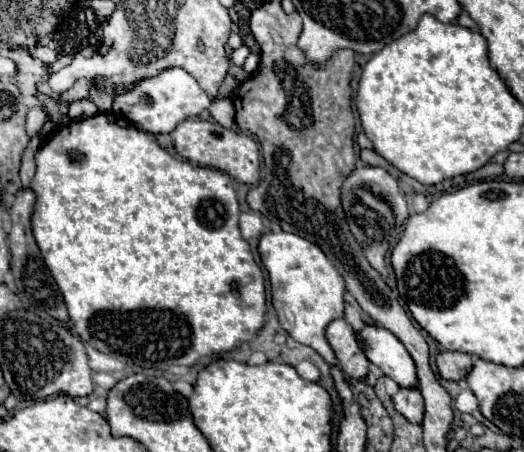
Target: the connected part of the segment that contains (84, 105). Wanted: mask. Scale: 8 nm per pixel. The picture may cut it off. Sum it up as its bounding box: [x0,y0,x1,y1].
[68,100,98,120]

